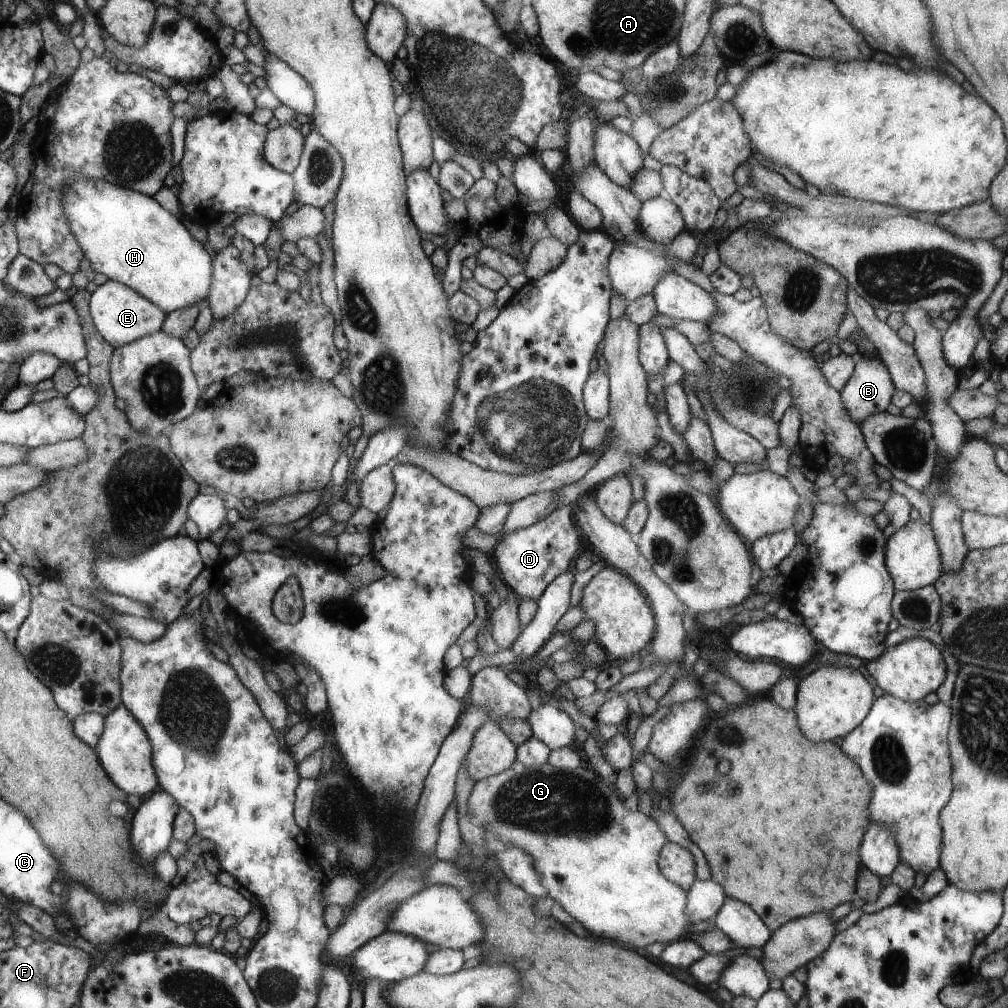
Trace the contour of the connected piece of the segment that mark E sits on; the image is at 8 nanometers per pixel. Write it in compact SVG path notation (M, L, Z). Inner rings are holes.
M110 279L97 286L96 290L91 293L89 312L93 318L93 323L97 325L98 332L114 348L125 347L126 344L133 343L143 336L160 331L162 324L165 324L165 319L168 318L165 312L162 312L162 309L158 308L158 305L155 305L153 301L146 300L146 297L129 286Z

